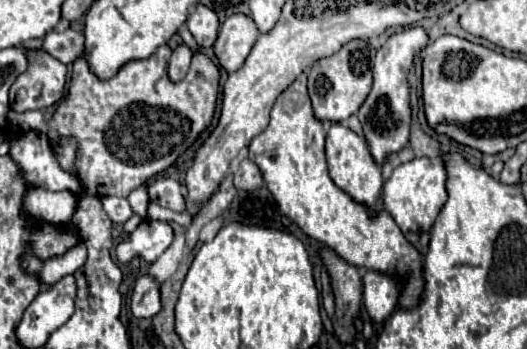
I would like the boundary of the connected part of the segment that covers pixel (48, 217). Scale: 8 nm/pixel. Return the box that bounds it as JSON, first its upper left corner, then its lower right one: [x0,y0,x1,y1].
[25,188,77,224]

